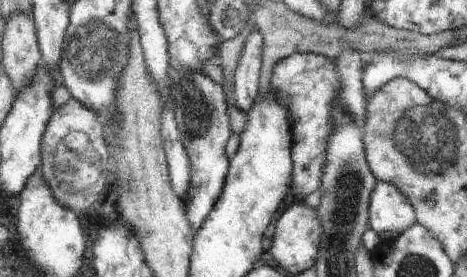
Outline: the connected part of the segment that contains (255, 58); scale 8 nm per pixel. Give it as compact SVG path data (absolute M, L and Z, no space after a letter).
M257 28L247 36L234 72L233 98L243 112L249 112L259 94L260 70L263 54L263 36Z

